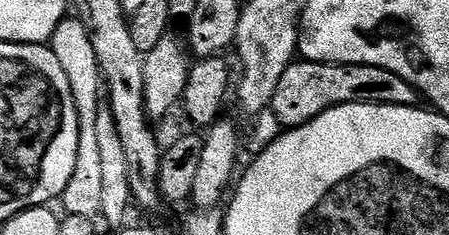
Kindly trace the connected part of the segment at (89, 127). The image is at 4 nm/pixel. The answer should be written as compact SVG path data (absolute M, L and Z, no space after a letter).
M77 16L63 18L54 35L50 37L48 45L56 60L60 60L60 65L64 67L64 73L68 75L68 84L72 84L72 100L76 104L80 124L80 148L76 152L76 169L72 172L72 180L68 180L68 188L64 188L60 205L66 214L97 219L102 213L102 170L96 133L96 116L98 109L104 104L102 69L96 60L96 48L92 48L88 28Z

